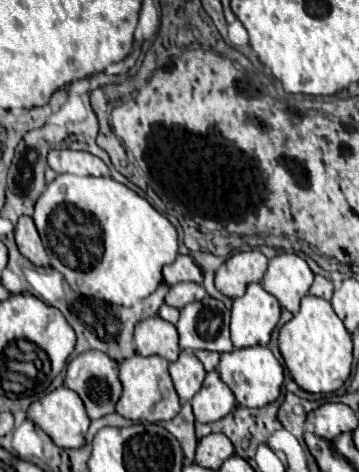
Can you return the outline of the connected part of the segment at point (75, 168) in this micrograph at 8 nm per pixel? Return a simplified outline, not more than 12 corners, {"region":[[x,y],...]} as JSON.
{"region":[[49,152],[57,174],[109,176],[109,168],[89,152]]}

